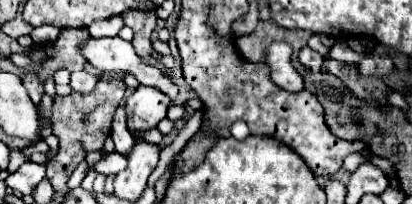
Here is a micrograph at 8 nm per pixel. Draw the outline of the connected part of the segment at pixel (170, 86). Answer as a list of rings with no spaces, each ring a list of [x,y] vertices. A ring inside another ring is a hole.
[[[102,37],[102,39],[90,39],[80,53],[94,65],[106,71],[118,71],[118,73],[132,73],[138,83],[156,87],[164,91],[170,99],[178,95],[178,87],[164,77],[164,73],[158,67],[146,65],[134,51],[132,43],[120,39],[120,37]]]

